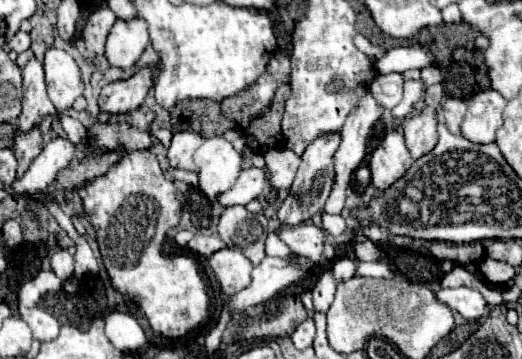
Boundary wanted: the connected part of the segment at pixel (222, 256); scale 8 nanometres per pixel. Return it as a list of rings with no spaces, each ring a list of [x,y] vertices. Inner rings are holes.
[[[221,248],[209,256],[209,266],[213,268],[221,290],[227,296],[233,296],[251,284],[251,262],[237,250]]]

